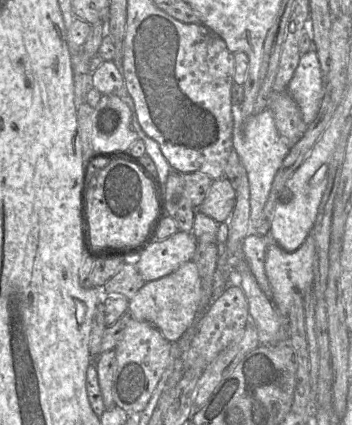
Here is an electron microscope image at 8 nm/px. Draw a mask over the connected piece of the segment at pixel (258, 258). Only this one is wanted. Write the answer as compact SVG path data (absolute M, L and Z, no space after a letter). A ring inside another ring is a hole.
M249 234L242 242L242 250L249 264L250 270L256 278L259 287L265 295L271 298L271 287L265 272L265 256L268 246L276 243L270 236Z

